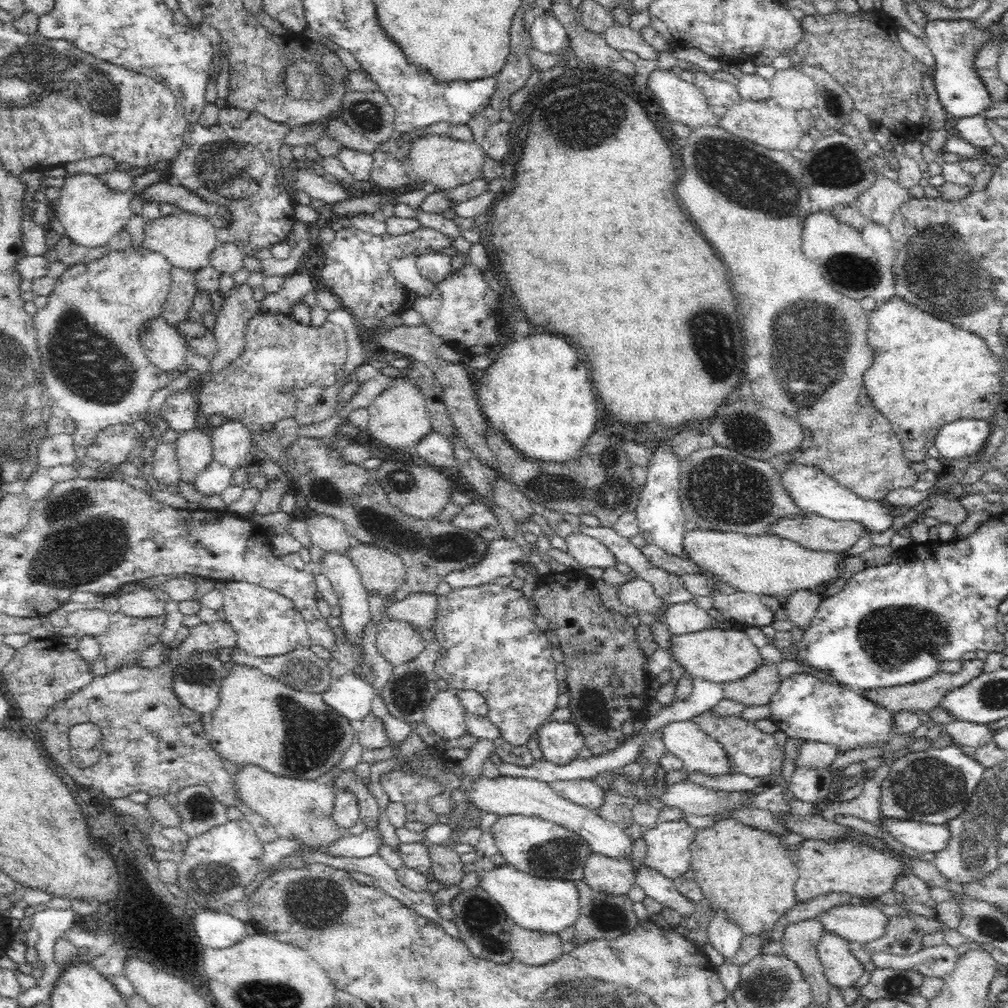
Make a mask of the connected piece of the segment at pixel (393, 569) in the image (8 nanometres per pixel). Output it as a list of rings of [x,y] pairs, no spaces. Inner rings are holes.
[[[357,542],[357,545],[352,545],[346,554],[352,559],[354,565],[356,565],[362,584],[367,592],[377,592],[377,594],[386,598],[405,582],[407,572],[400,555],[384,547],[380,547],[380,545]]]

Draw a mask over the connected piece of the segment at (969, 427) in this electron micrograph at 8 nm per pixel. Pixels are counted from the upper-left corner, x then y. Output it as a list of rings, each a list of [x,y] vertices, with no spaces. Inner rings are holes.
[[[960,419],[948,422],[935,435],[934,444],[942,459],[975,457],[992,434],[993,421]]]

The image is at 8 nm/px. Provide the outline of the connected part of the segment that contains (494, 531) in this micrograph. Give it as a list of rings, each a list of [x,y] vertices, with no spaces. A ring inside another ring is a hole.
[[[486,501],[464,505],[450,523],[452,526],[478,533],[489,543],[504,537],[504,529],[492,513],[490,503]]]

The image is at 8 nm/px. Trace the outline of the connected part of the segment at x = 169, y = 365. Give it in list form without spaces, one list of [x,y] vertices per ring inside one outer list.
[[[156,316],[140,326],[140,340],[148,358],[160,372],[185,368],[186,343],[176,325]]]

